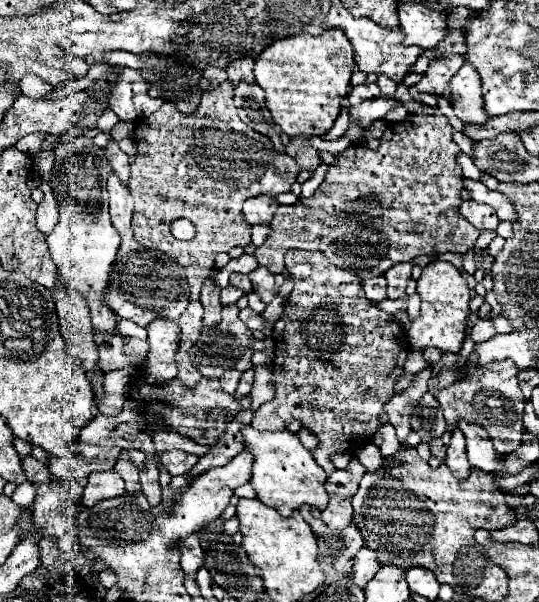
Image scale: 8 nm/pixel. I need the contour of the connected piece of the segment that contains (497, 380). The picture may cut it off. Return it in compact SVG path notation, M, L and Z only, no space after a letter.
M504 359L478 369L471 377L464 377L438 393L443 415L452 432L460 420L478 423L488 431L492 439L522 439L522 391L516 379L518 367L510 359Z

